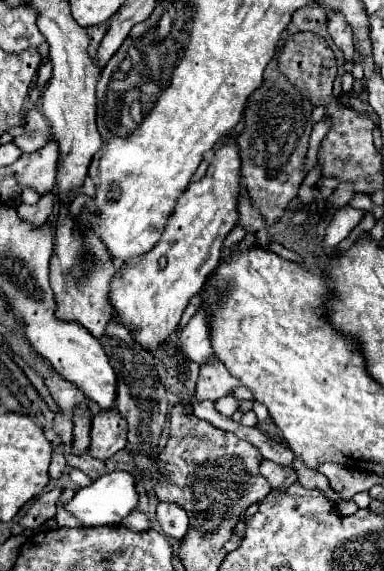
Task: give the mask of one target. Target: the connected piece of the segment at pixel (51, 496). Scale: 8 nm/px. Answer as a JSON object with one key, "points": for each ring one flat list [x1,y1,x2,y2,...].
{"points":[[52,488,50,492,44,492,24,514,24,518,20,520,20,524,24,528,36,528,40,522,46,522,50,518,54,518,56,514,56,500,62,496,62,488]]}

